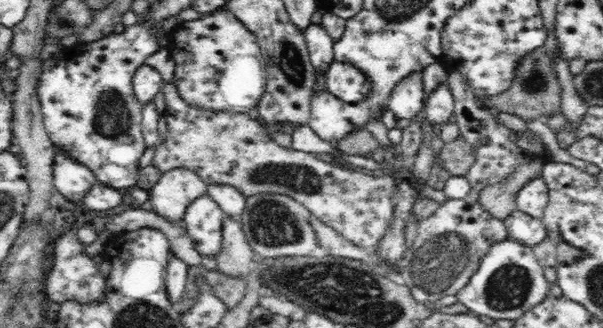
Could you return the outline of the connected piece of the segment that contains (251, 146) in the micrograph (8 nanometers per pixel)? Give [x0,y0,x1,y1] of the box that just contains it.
[151,82,395,252]

